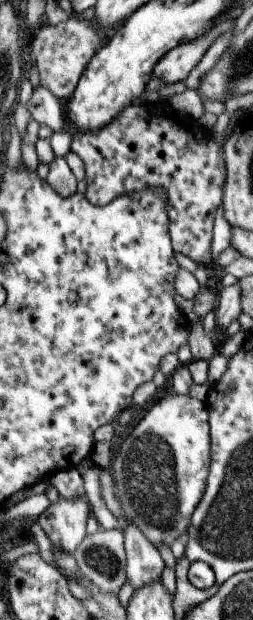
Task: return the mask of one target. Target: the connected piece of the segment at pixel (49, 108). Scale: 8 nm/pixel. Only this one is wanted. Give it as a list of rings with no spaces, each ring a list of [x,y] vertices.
[[[36,86],[32,90],[32,96],[26,102],[25,108],[31,119],[48,126],[51,132],[66,130],[63,102],[52,96],[44,86]]]

